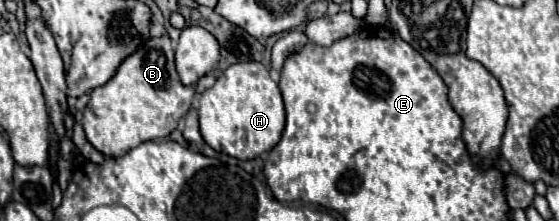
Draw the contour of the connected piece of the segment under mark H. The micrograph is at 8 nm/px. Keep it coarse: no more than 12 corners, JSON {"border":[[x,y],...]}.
{"border":[[260,62],[200,94],[200,134],[238,160],[280,142],[282,94]]}

